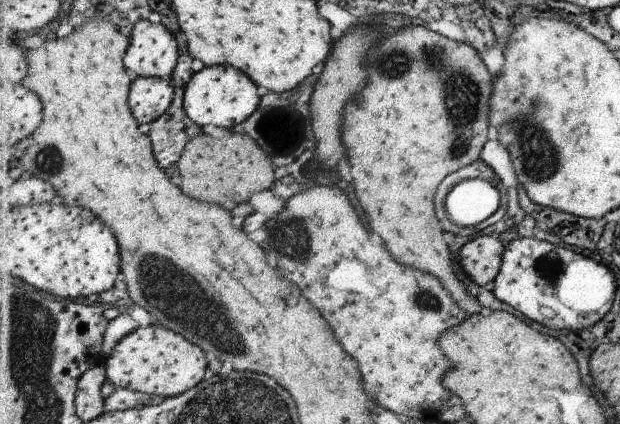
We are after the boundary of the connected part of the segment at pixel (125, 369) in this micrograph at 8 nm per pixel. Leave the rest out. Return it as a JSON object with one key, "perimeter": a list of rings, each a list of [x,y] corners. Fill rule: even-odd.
{"perimeter":[[[166,325],[138,328],[116,346],[106,364],[109,381],[117,388],[146,392],[158,400],[182,395],[199,386],[211,374],[204,349],[187,336],[167,329]]]}

